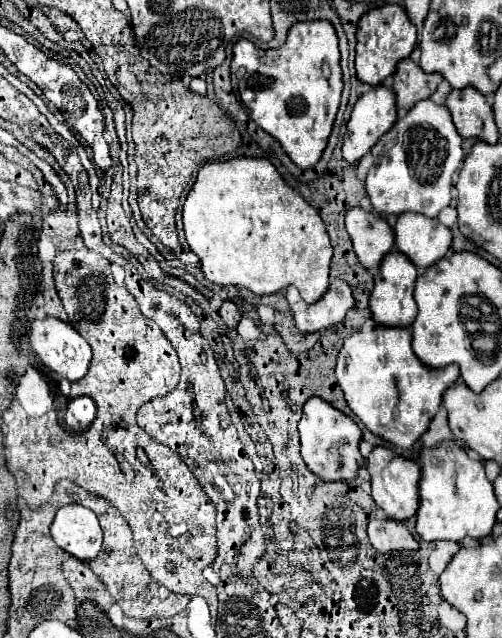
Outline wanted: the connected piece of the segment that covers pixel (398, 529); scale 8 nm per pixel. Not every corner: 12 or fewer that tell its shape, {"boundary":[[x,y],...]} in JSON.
{"boundary":[[388,517],[368,523],[380,553],[420,547],[404,523]]}

